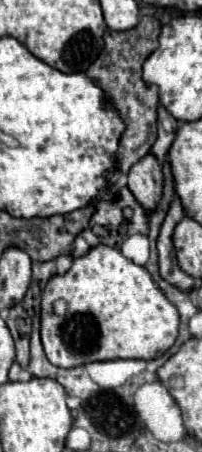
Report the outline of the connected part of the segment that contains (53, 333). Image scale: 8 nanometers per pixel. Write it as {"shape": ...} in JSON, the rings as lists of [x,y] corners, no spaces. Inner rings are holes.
{"shape":[[[97,245],[85,257],[77,257],[65,275],[53,275],[43,291],[41,305],[41,341],[47,359],[63,369],[81,367],[97,361],[113,359],[155,359],[171,349],[179,333],[179,311],[159,291],[145,267],[135,265],[115,247]],[[55,301],[67,303],[67,313],[59,317],[53,311]]]}

